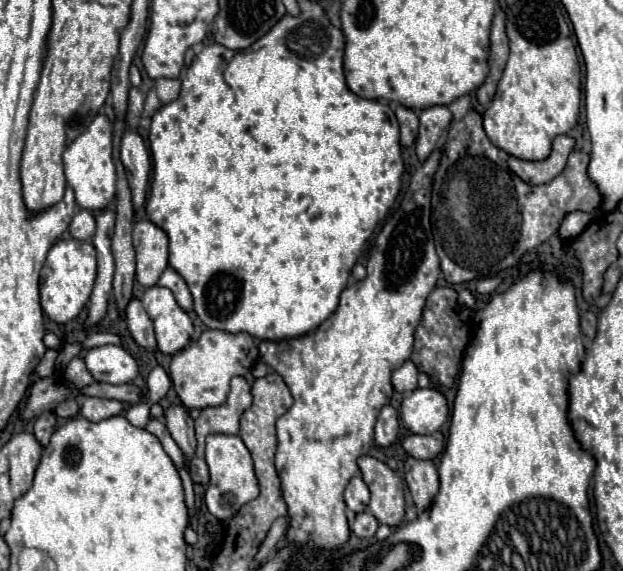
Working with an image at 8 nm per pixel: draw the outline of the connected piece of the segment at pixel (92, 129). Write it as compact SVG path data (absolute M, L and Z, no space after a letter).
M98 114L90 126L70 144L64 152L66 182L76 194L76 202L86 210L102 210L114 198L116 192L116 166L112 158L112 122Z

